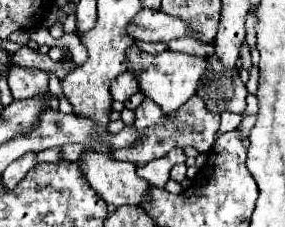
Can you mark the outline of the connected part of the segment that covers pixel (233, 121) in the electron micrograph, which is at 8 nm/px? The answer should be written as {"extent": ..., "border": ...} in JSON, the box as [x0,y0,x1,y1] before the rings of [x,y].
{"extent":[219,112,241,136],"border":[[[223,112],[223,114],[221,114],[221,128],[219,128],[219,136],[221,136],[223,132],[235,130],[235,128],[239,126],[239,122],[241,122],[241,116],[231,114],[231,112]]]}

